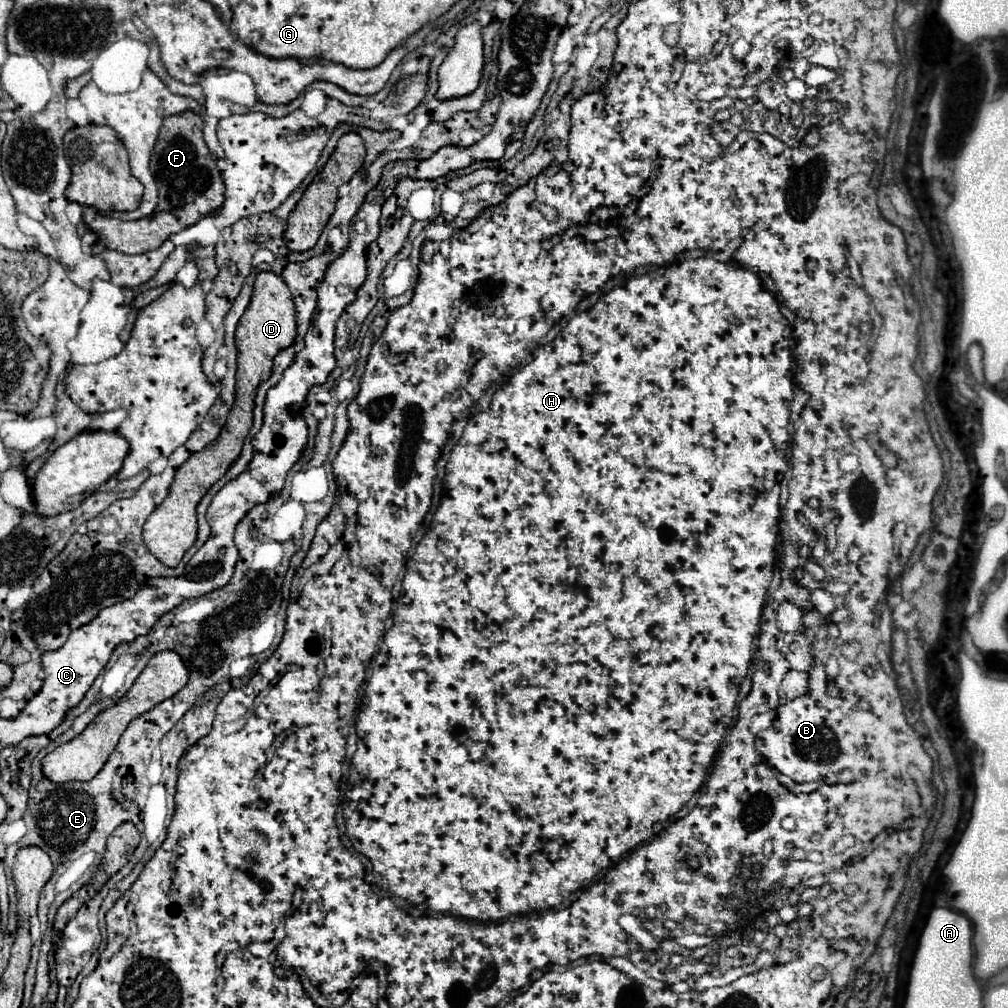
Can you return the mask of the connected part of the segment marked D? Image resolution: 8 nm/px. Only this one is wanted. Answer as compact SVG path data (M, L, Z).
M259 273L253 299L243 313L235 343L237 343L237 395L227 417L227 423L213 445L195 453L187 459L175 473L175 481L169 489L167 499L149 515L143 527L143 541L149 551L167 567L177 567L185 555L185 551L197 539L197 505L201 497L227 473L227 469L239 459L243 449L243 441L253 425L253 407L255 407L255 391L259 383L267 381L273 371L273 359L279 351L291 347L297 337L297 323L295 323L295 303L287 283L277 273Z

